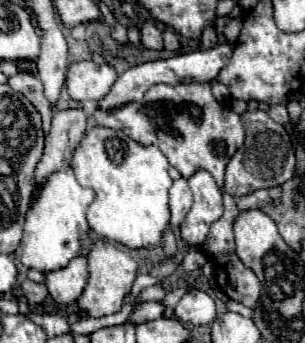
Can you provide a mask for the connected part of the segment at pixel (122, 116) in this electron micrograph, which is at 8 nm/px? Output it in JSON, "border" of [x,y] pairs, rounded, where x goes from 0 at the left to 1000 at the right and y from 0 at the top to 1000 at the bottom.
{"border":[[[521,242],[502,248],[462,294],[403,306],[357,329],[318,318],[305,341],[318,364],[397,376],[462,423],[515,423],[607,522],[652,493],[685,499],[725,551],[738,487],[803,405],[803,376],[790,382],[790,341],[751,312],[738,324],[738,312],[692,277],[692,242]]]}

